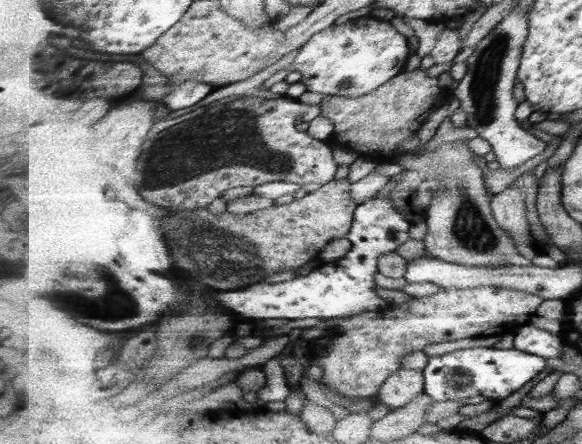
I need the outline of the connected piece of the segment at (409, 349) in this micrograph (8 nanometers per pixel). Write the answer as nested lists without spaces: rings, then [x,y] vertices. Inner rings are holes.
[[[478,287],[477,289],[441,289],[431,296],[414,297],[414,300],[399,305],[390,304],[379,317],[359,328],[340,332],[326,329],[308,338],[311,359],[319,360],[323,366],[324,376],[319,381],[329,399],[333,394],[339,397],[365,397],[376,400],[382,385],[404,367],[404,357],[413,352],[420,352],[431,343],[457,341],[465,338],[479,338],[491,335],[507,335],[515,333],[529,325],[533,316],[537,315],[543,305],[544,297],[533,295],[520,289],[508,287]]]

